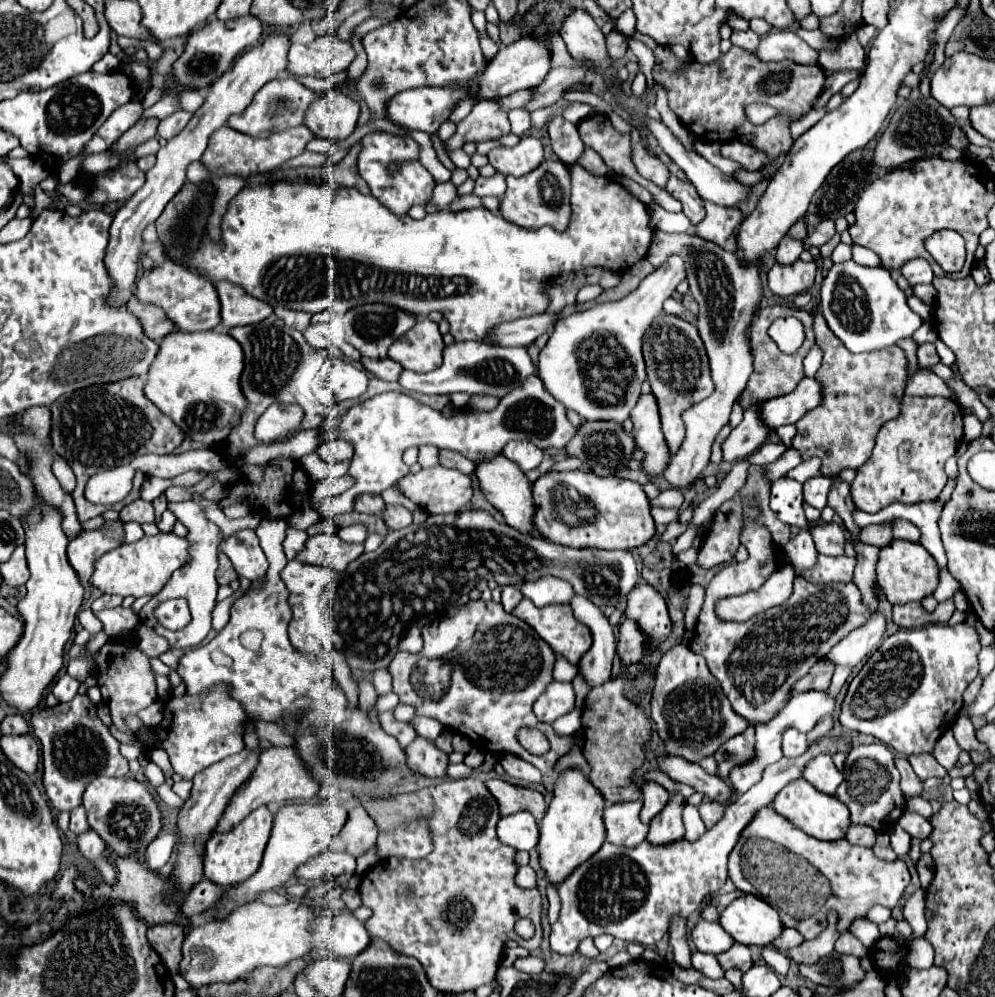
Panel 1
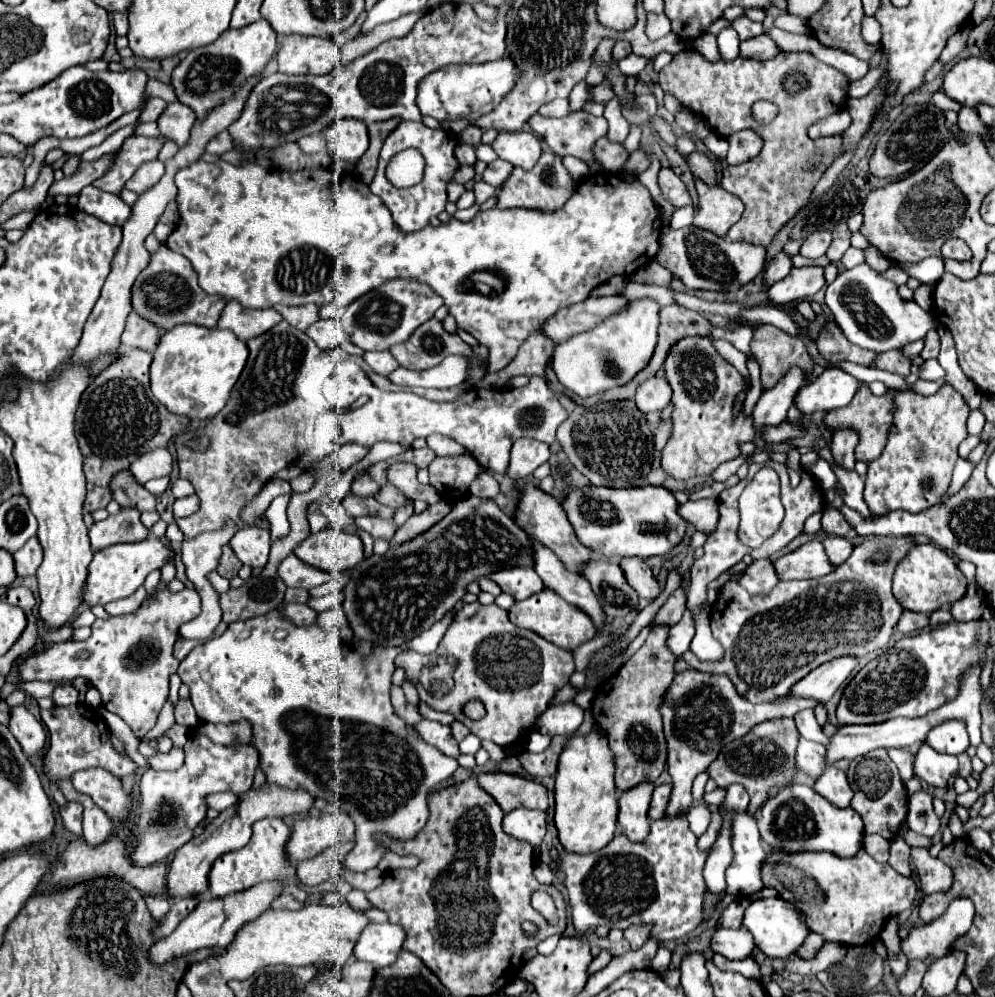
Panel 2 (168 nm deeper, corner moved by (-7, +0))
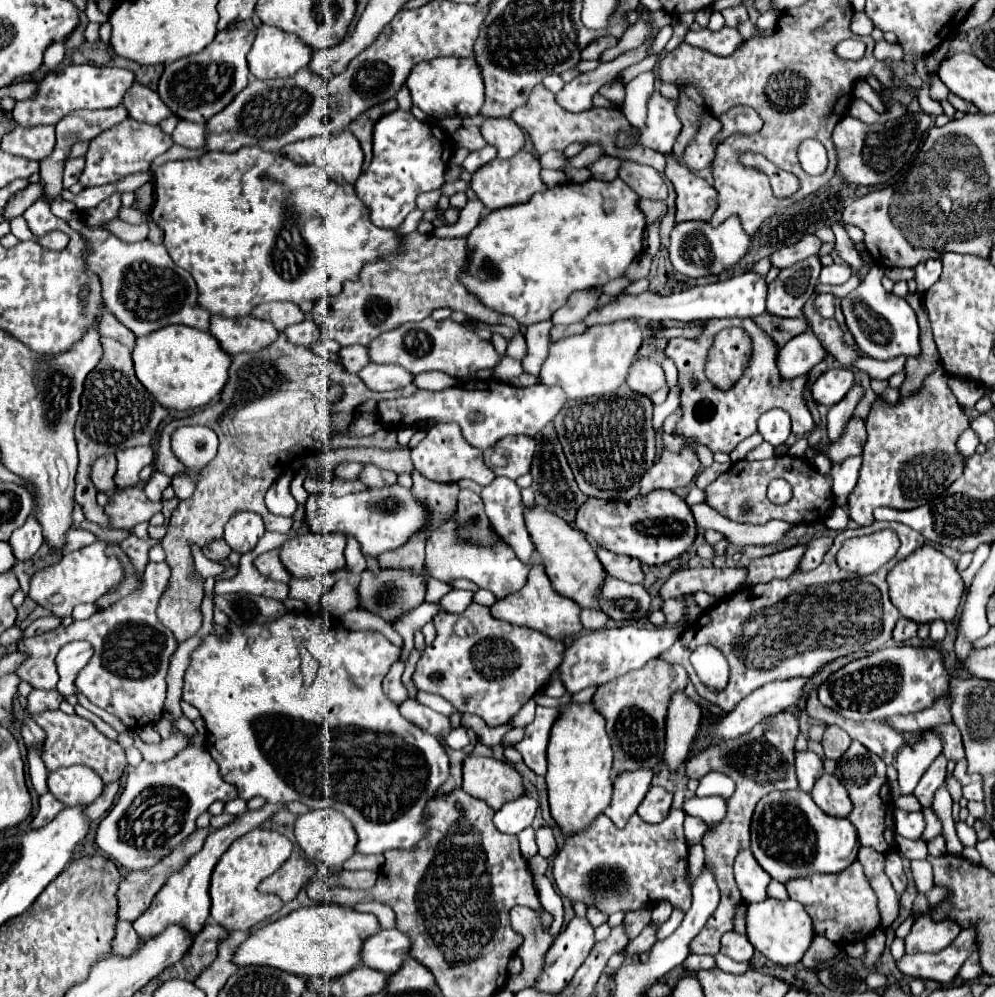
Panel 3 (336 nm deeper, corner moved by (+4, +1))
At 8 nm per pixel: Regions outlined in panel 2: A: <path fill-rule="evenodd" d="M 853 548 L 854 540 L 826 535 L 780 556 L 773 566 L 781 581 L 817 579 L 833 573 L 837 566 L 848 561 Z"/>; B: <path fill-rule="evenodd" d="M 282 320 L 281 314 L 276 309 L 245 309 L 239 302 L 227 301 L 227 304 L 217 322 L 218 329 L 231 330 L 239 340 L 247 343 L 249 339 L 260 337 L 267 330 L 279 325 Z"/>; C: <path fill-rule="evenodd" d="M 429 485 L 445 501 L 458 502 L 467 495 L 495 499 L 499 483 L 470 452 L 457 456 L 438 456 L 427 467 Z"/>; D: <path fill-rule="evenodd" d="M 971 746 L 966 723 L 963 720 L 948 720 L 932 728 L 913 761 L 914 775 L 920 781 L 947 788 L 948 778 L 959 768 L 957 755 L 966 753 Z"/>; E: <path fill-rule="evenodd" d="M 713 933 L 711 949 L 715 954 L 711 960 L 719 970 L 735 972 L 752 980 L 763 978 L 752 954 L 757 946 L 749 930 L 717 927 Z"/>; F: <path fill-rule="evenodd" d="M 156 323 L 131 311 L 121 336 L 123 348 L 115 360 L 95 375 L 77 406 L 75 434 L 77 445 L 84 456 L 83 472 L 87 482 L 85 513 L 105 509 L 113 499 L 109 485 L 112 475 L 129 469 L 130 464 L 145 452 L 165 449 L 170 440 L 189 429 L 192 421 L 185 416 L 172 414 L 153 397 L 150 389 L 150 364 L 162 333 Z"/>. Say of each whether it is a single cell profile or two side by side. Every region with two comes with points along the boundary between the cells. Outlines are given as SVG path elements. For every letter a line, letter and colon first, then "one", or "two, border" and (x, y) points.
A: two, border (821, 539), (827, 559), (836, 566)
B: one
C: two, border (486, 471), (480, 473), (469, 484), (469, 494)
D: two, border (922, 743), (927, 743), (940, 753), (956, 756)
E: two, border (715, 953), (719, 953), (729, 959), (752, 957)
F: two, border (123, 347), (129, 346), (144, 349), (151, 355)

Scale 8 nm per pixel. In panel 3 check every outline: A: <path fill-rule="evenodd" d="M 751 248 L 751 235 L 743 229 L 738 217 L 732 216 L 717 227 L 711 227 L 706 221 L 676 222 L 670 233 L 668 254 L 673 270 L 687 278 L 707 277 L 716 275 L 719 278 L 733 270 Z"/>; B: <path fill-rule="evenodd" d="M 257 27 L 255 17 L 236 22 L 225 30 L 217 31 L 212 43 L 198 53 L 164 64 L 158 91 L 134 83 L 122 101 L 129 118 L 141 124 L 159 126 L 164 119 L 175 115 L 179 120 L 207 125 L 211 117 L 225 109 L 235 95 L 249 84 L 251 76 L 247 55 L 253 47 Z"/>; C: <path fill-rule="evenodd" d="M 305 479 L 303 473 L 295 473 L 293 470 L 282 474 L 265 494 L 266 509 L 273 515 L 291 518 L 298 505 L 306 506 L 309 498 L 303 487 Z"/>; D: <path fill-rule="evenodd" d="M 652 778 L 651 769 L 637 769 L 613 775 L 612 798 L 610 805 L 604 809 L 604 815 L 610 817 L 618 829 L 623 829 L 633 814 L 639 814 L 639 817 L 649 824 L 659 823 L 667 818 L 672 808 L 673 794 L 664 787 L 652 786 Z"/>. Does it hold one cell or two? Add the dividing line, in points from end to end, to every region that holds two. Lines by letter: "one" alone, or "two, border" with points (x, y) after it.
A: one
B: two, border (158, 91), (160, 100), (172, 114)
C: two, border (294, 472), (288, 488), (297, 505)
D: two, border (651, 785), (638, 804), (636, 813)

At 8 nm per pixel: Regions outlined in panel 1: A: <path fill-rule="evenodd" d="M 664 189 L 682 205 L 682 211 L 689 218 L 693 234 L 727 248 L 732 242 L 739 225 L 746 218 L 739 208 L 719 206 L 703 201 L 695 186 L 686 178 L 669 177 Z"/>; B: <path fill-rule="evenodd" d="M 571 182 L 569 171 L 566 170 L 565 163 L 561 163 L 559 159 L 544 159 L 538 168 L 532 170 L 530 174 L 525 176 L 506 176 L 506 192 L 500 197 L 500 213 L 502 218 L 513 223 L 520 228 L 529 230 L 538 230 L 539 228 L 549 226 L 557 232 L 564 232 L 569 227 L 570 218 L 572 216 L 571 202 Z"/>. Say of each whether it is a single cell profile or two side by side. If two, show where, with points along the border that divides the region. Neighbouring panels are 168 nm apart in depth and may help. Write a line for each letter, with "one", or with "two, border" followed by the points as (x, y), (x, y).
A: two, border (704, 201), (705, 214), (693, 228)
B: one

